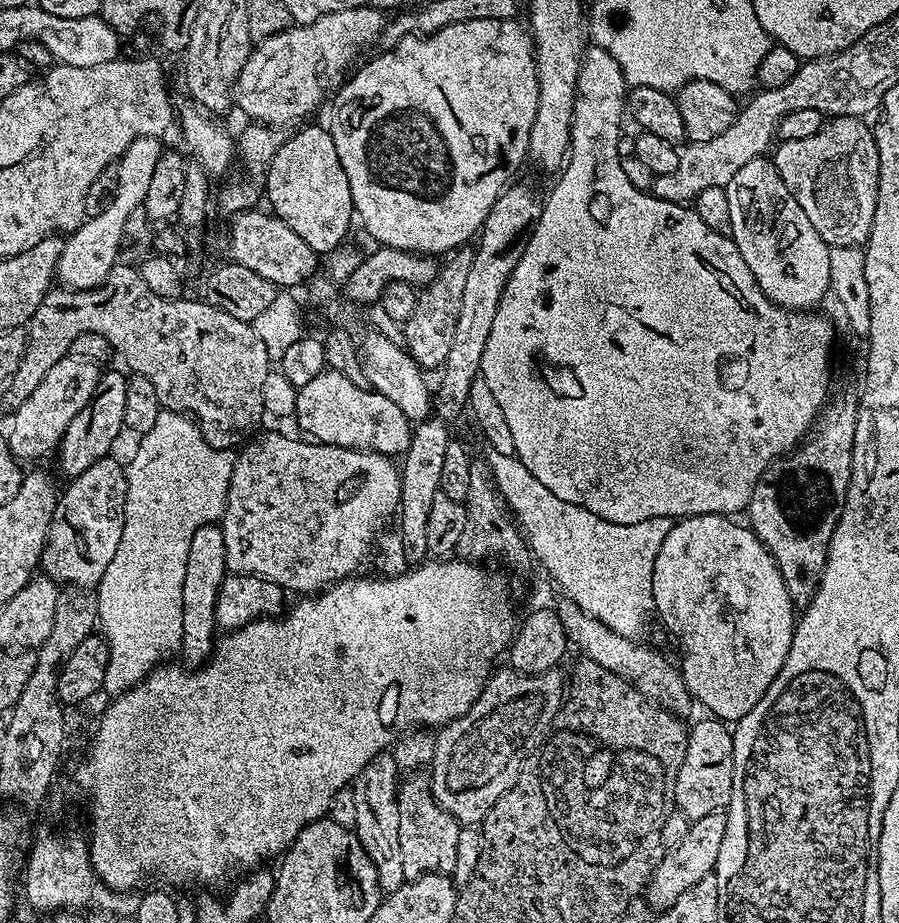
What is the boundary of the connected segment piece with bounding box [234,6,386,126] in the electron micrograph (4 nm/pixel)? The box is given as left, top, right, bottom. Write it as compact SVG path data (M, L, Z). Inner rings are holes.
M365 6L338 10L259 41L236 79L235 107L240 107L247 119L257 124L292 126L295 120L310 115L323 102L324 95L331 93L337 81L353 67L352 59L363 48L379 41L385 23L381 9Z

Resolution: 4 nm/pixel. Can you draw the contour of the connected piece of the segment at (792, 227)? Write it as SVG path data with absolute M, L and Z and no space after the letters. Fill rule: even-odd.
M761 158L746 162L734 178L730 178L727 192L730 206L730 235L738 246L738 254L746 261L746 266L754 274L758 286L774 303L781 304L784 308L793 310L812 310L816 303L825 295L829 295L830 289L830 248L828 243L810 226L810 218L806 218L806 210L798 206L798 202L786 190L786 186L780 181L780 175L775 163L771 159Z

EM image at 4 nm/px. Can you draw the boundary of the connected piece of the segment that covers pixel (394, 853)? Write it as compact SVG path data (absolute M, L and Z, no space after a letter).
M381 754L370 761L352 781L350 789L356 822L354 831L359 847L369 856L371 867L378 874L378 882L385 893L392 893L404 885L402 870L402 845L398 839L398 826L402 815L402 804L396 801L396 776L398 769L392 754Z

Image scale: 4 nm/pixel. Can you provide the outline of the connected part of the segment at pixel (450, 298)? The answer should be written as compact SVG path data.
M471 247L457 248L443 261L445 264L439 265L436 277L427 286L419 289L414 314L410 314L410 318L402 325L403 347L407 348L421 369L439 369L446 362L446 354L450 354L454 329L458 323L458 310L462 310L462 293L470 271L472 253Z

